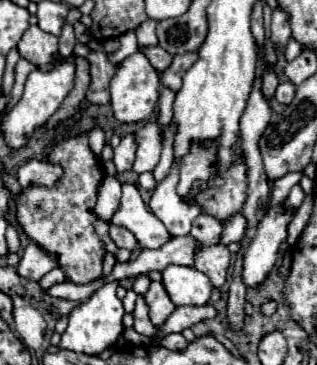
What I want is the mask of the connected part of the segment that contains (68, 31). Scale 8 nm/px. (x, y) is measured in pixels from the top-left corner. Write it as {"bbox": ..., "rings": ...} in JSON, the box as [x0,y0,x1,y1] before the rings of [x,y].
{"bbox":[59,25,77,59],"rings":[[[65,25],[61,35],[59,35],[59,55],[65,59],[73,53],[73,47],[75,47],[77,39],[75,39],[75,33],[73,33],[73,27],[71,25]]]}

